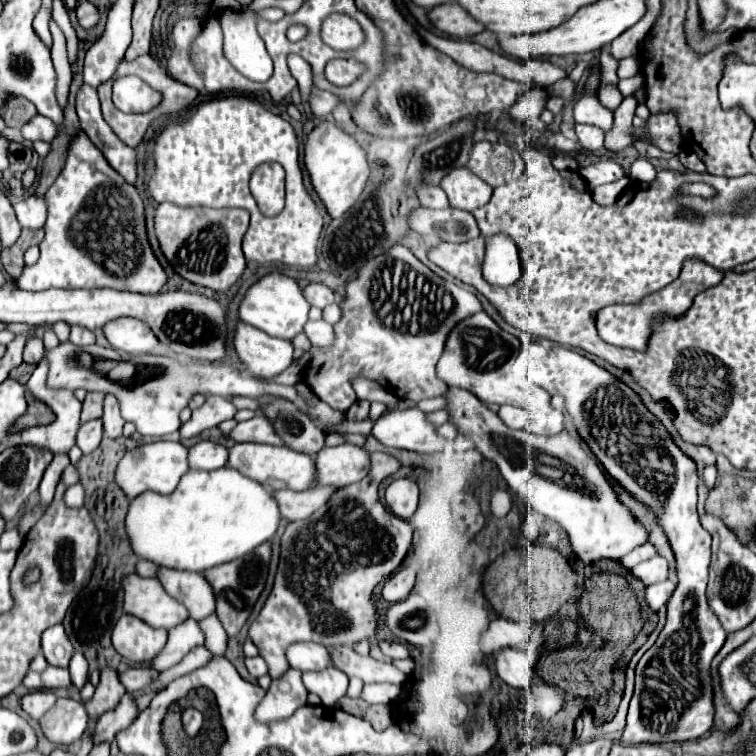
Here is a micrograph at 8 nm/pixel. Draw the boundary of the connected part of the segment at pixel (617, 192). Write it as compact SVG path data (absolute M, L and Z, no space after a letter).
M626 176L622 180L618 180L618 182L598 186L596 190L592 191L592 198L600 206L612 206L624 192L623 189L626 189L629 184L630 178Z

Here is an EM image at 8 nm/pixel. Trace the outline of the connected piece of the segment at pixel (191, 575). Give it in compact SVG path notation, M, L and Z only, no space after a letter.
M162 568L158 580L170 596L186 604L190 618L204 620L204 616L216 614L216 596L212 594L212 584L200 572L182 572Z

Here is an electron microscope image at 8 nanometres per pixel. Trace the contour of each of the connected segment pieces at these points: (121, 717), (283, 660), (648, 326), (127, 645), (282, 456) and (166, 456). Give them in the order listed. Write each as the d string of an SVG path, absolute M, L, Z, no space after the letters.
M126 692L120 700L120 704L110 710L110 712L104 712L96 724L96 732L94 732L94 742L98 744L100 740L106 740L106 742L112 742L116 732L128 728L132 724L132 720L138 716L138 706L136 706L136 698Z
M372 454L372 470L370 474L350 486L344 486L332 496L332 500L316 510L308 520L288 524L282 536L282 556L278 564L278 574L274 582L274 590L266 600L260 616L250 624L250 638L258 646L260 656L266 658L270 676L280 678L288 672L290 664L284 652L290 644L296 642L318 642L324 646L350 646L368 640L378 642L378 610L372 600L374 588L392 576L398 570L402 560L406 558L412 546L412 526L402 518L394 516L386 504L382 504L378 496L378 486L386 476L392 476L400 470L400 462L390 454Z
M696 258L687 259L682 266L682 272L680 272L678 280L674 280L672 284L662 288L660 292L654 292L654 294L646 296L638 304L616 304L616 306L602 308L598 312L598 316L596 316L598 334L606 342L610 342L614 346L632 348L632 350L644 350L644 348L648 348L648 340L652 336L652 326L656 322L664 322L666 318L672 318L672 320L682 318L688 312L694 296L698 292L706 290L706 288L712 288L712 286L720 284L722 276L724 276L724 272L716 270L710 264L704 264L703 261Z
M124 614L112 632L114 648L128 660L138 664L150 664L166 646L168 632L162 628L152 628L140 618Z
M234 444L230 448L228 466L236 468L244 476L266 484L272 490L310 490L316 486L316 458L304 452L296 452L288 446L270 446L270 444Z
M150 442L134 448L120 460L116 468L116 482L128 498L136 498L146 490L168 494L176 490L176 484L188 470L188 448L182 442Z

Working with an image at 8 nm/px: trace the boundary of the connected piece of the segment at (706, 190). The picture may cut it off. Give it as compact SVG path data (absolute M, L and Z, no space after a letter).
M702 182L685 183L680 187L678 192L684 195L702 196L703 198L711 198L716 194L716 191L712 186Z

